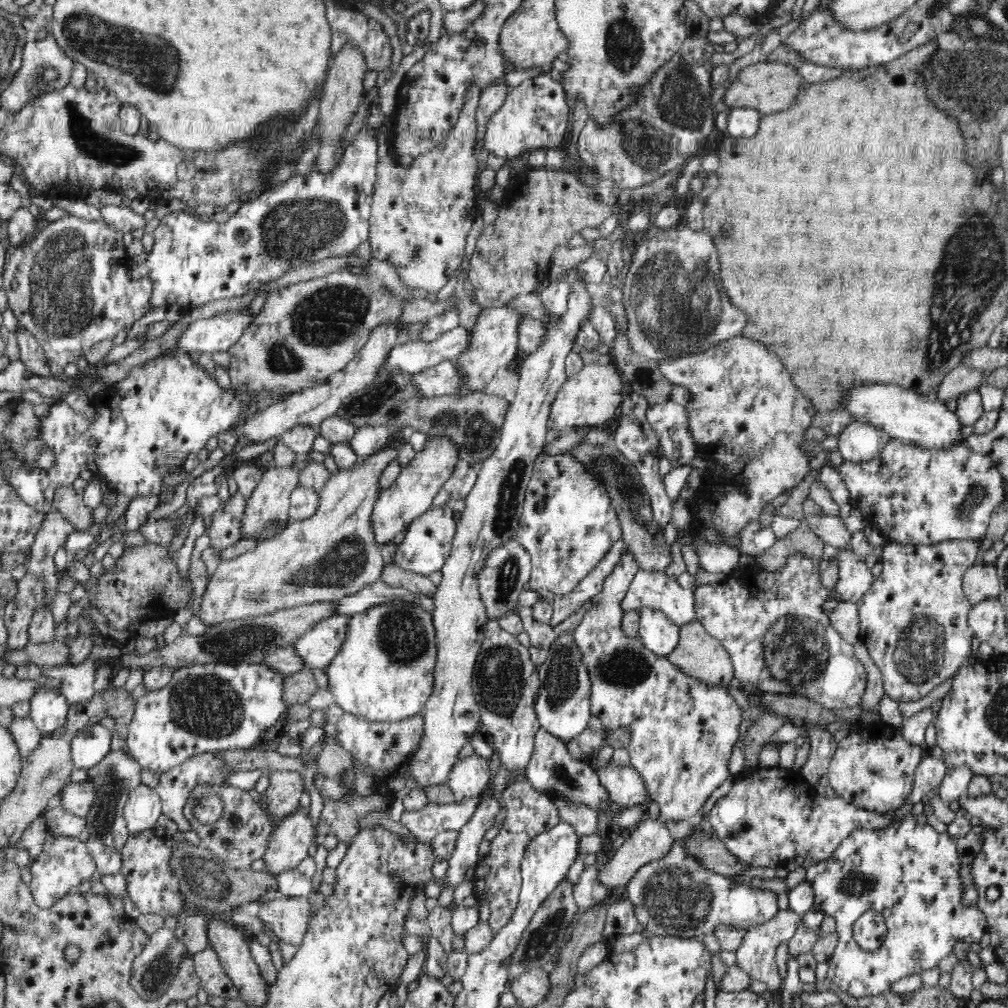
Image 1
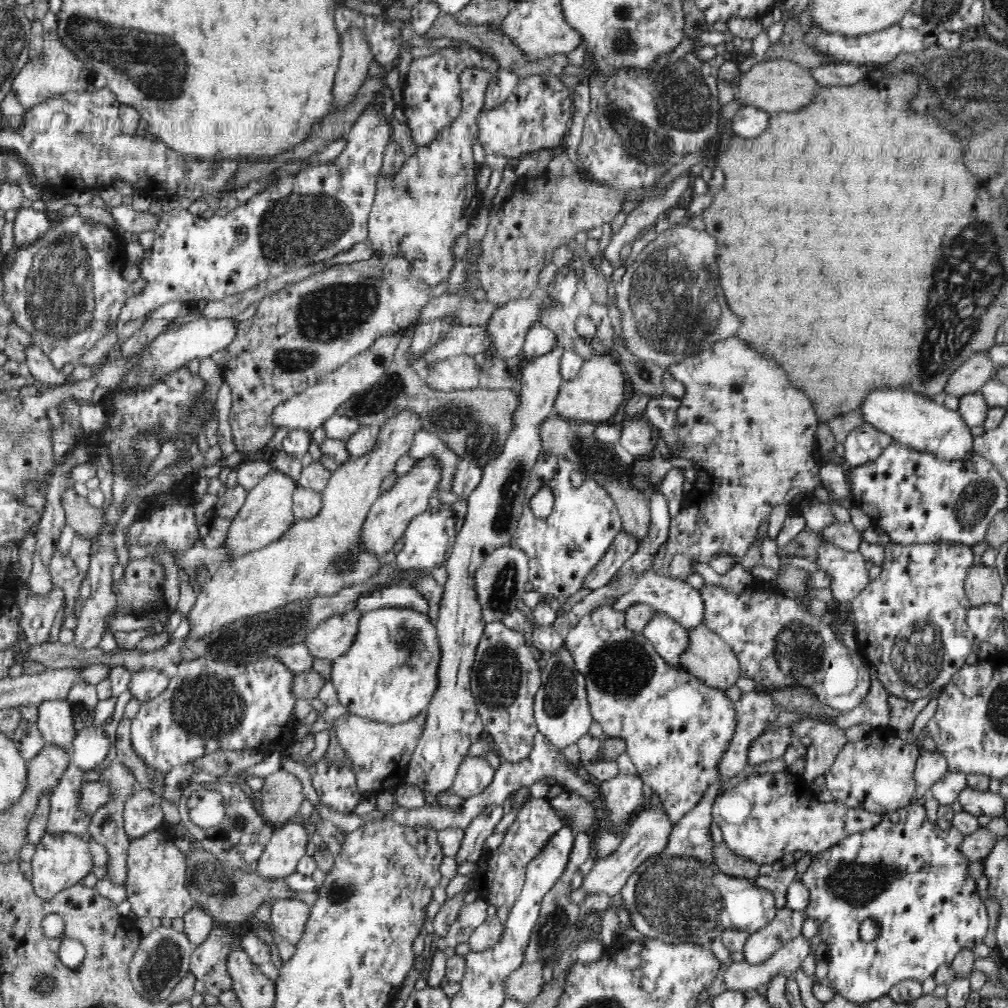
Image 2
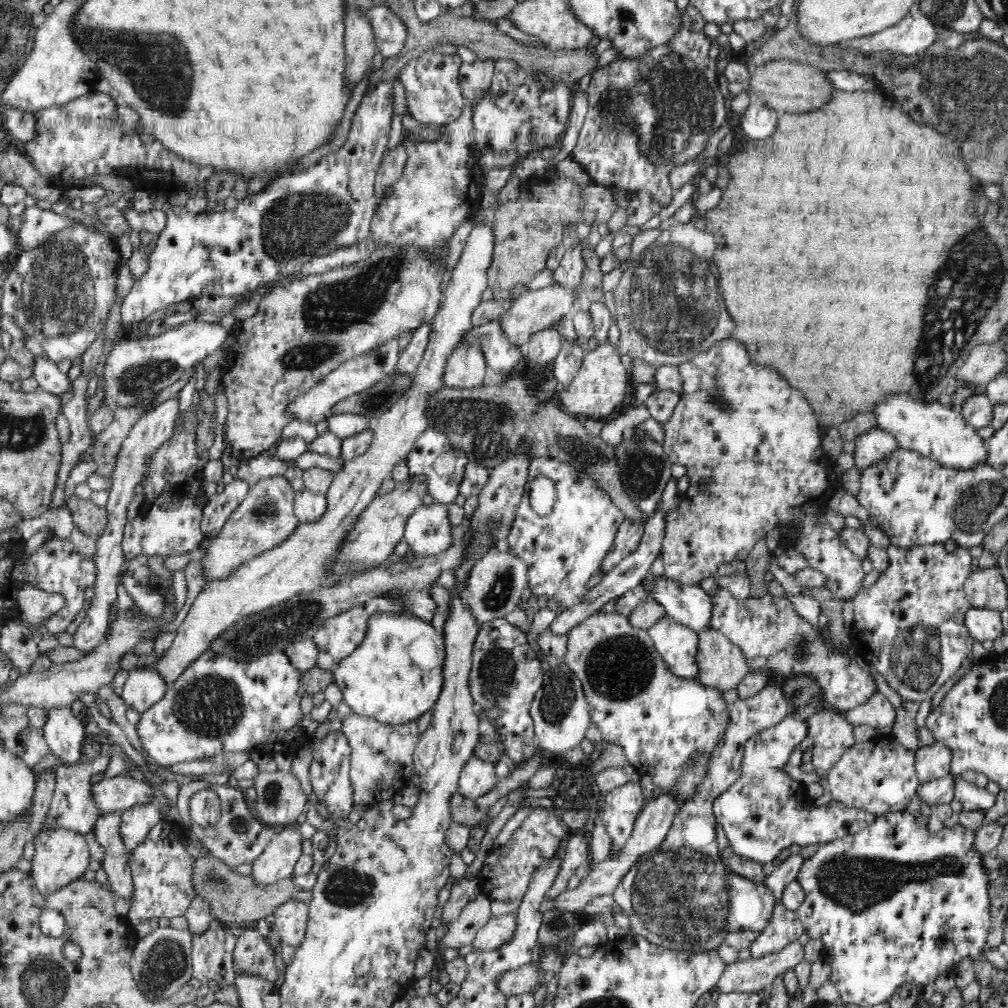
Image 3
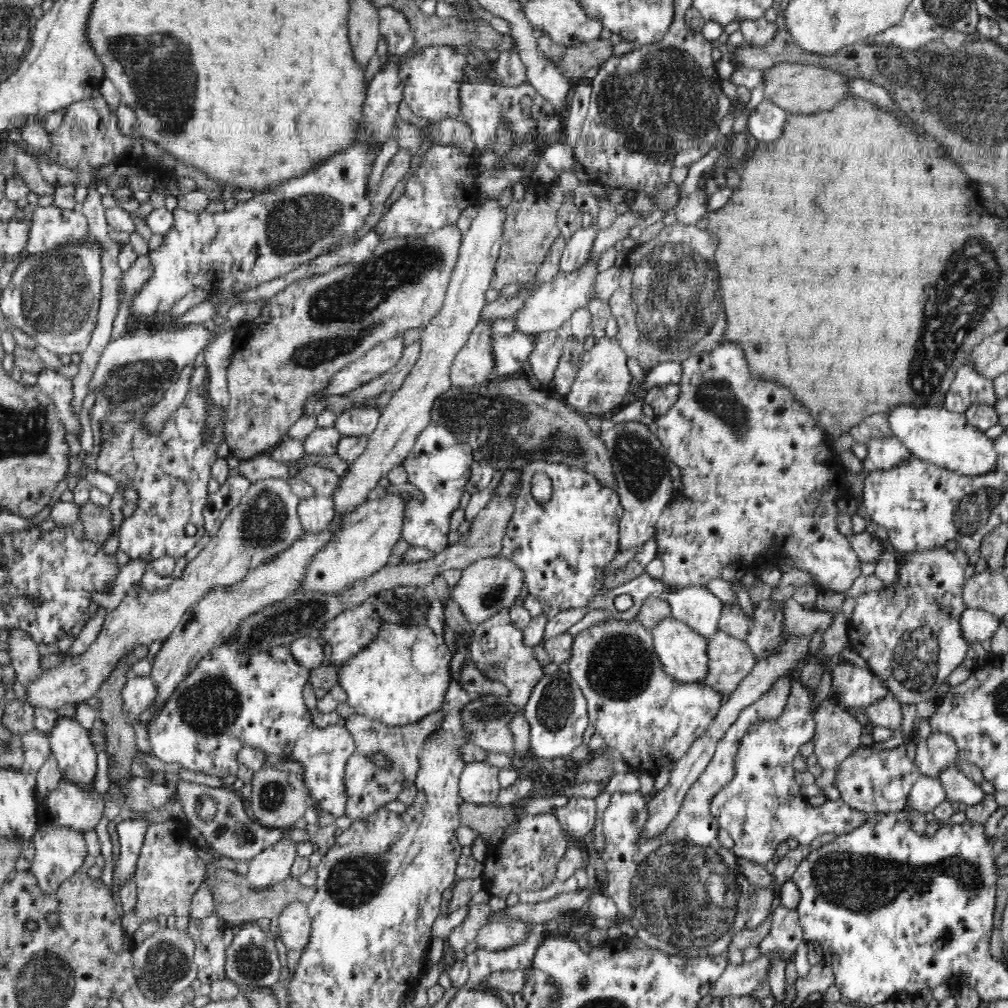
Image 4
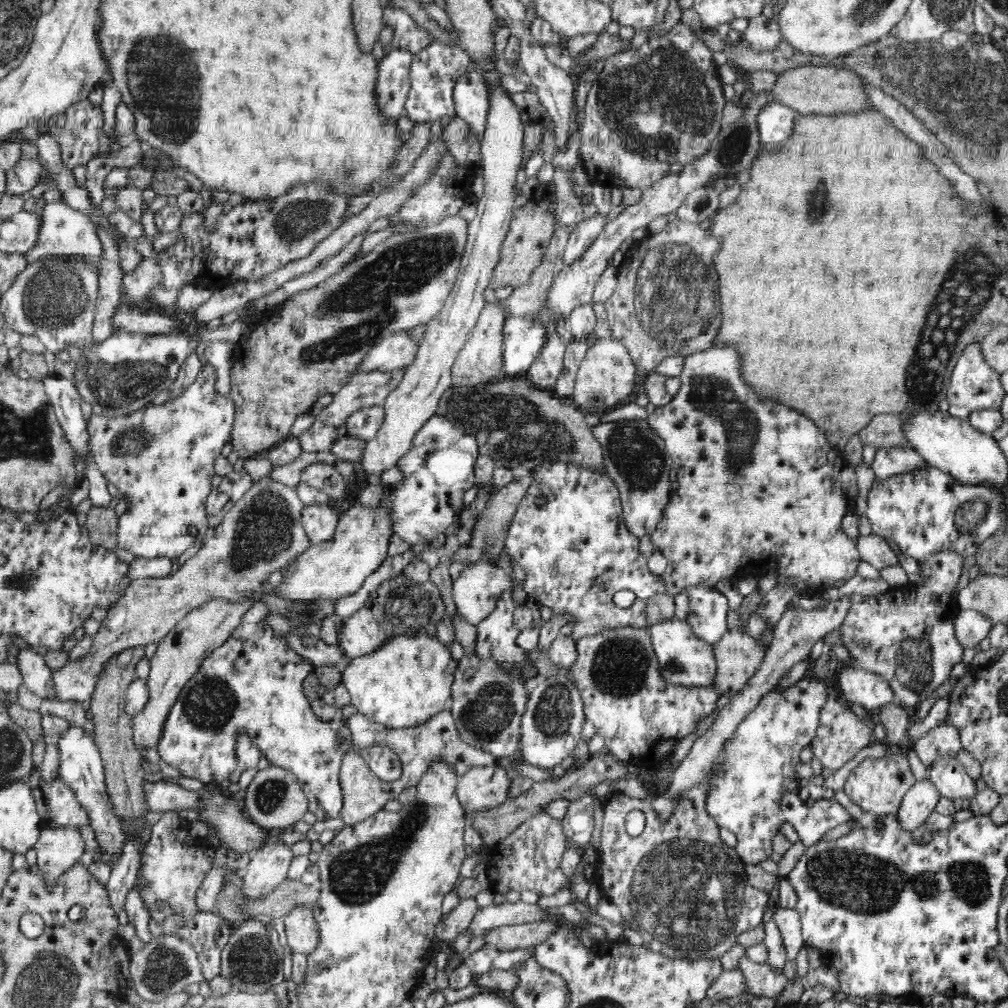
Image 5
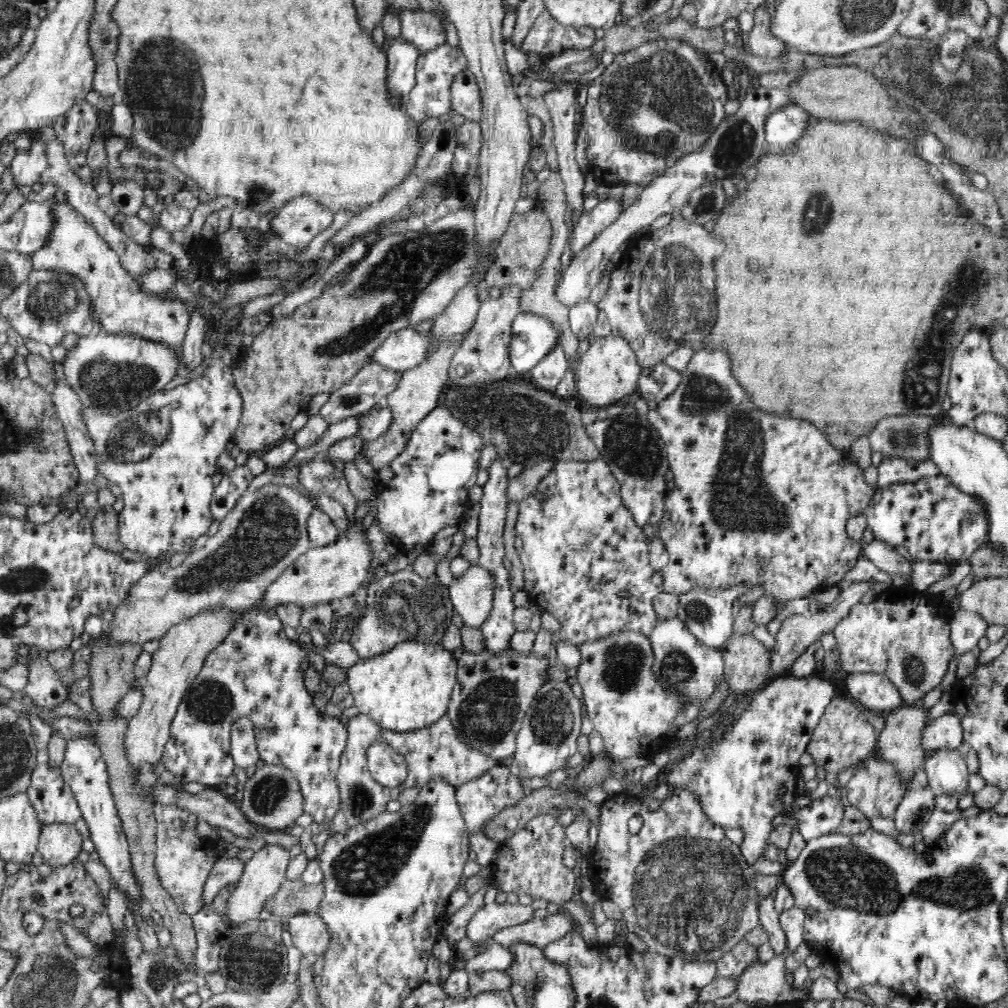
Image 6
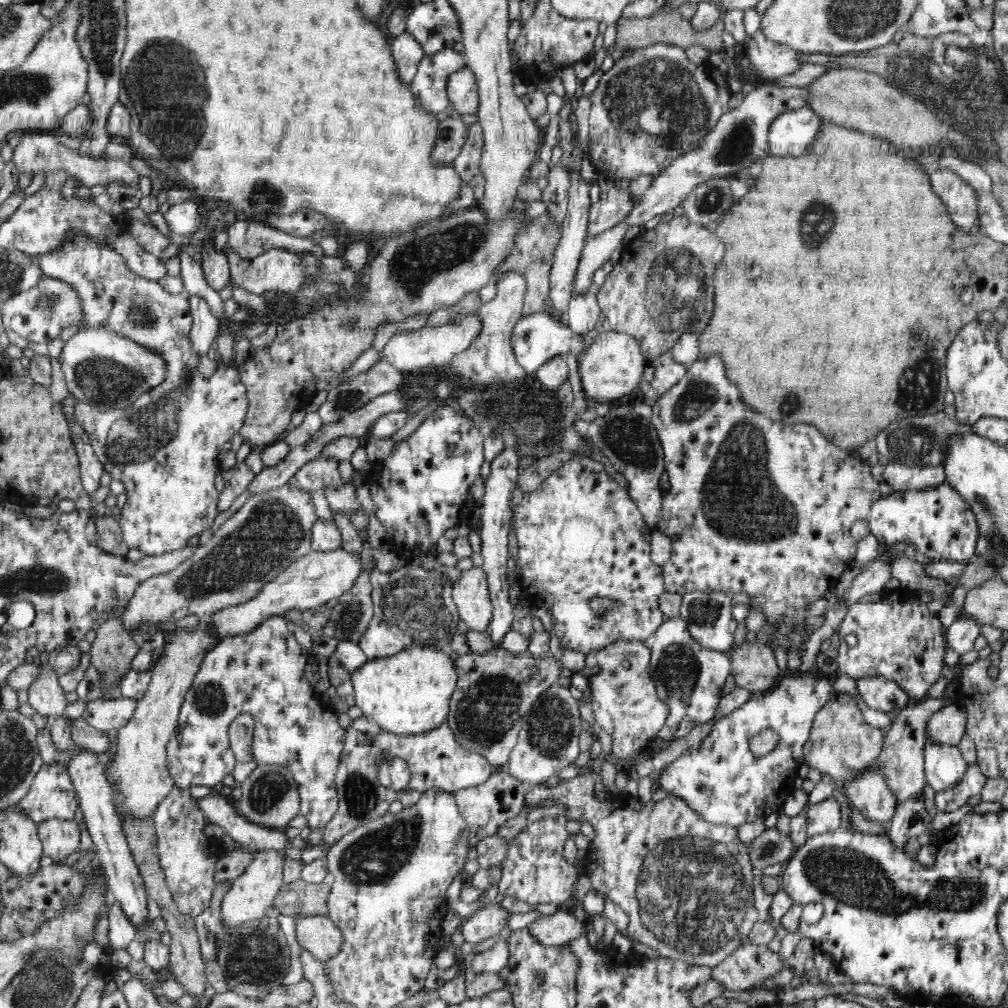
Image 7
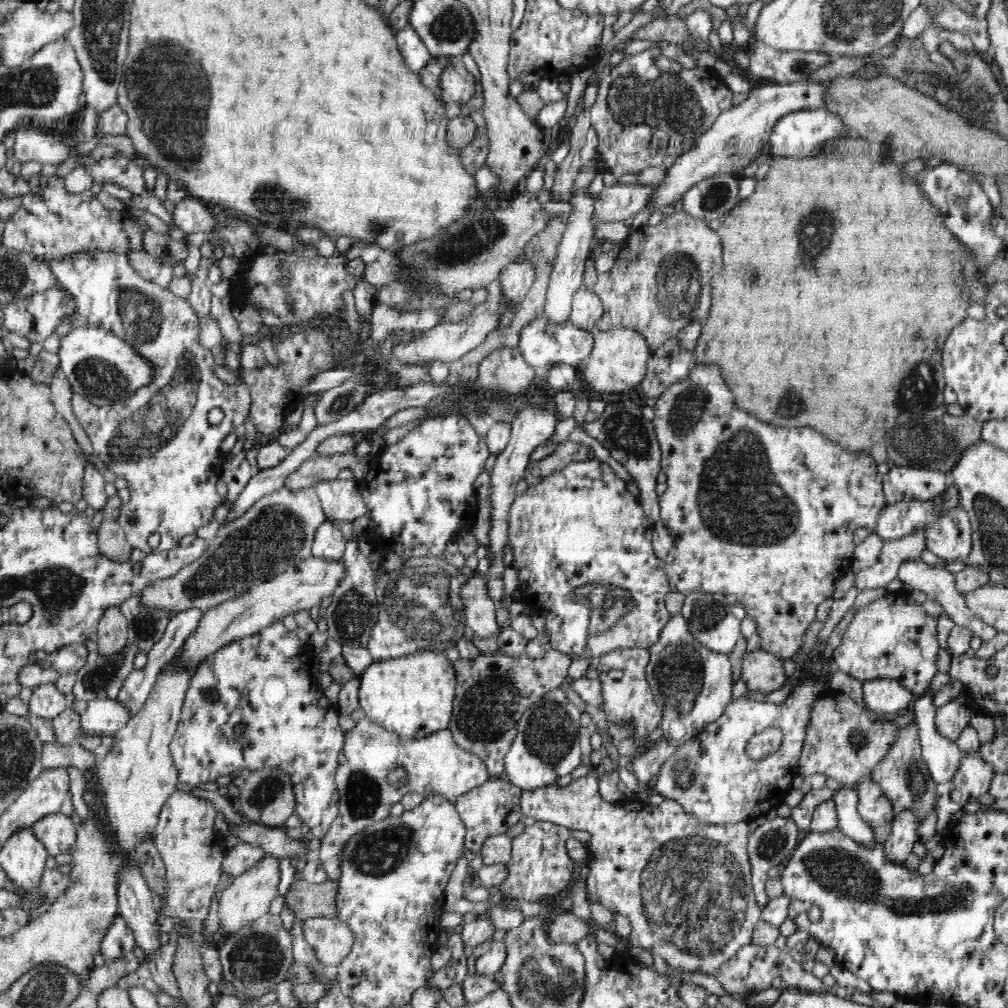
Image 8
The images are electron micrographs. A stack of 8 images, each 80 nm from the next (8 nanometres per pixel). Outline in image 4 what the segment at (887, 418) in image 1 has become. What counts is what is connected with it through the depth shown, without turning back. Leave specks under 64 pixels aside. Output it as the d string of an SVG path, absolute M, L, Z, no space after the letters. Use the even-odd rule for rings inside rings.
M898 406L890 410L888 416L894 435L919 460L960 474L960 477L984 477L985 474L1000 471L995 442L968 424L965 414L952 413L944 406L935 408Z

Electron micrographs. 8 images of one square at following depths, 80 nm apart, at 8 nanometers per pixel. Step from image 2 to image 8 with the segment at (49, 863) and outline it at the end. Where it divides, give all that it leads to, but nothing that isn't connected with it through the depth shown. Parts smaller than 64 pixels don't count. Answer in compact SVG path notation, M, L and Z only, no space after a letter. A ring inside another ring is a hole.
M56 811L32 823L34 836L45 846L48 854L56 856L70 852L76 842L76 827L70 814Z

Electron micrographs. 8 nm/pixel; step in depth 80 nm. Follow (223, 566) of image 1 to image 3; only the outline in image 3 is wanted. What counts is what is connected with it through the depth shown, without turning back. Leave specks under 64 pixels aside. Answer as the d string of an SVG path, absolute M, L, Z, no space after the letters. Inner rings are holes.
M478 222L470 230L464 250L456 260L452 276L446 284L439 311L431 320L426 348L407 389L385 410L385 414L375 420L372 443L366 453L344 461L341 470L334 474L334 481L326 494L328 510L323 518L311 524L299 523L291 538L268 553L246 562L227 581L204 584L173 627L175 635L172 644L155 662L154 671L164 684L174 684L188 670L188 666L200 658L200 654L210 649L220 634L224 634L242 618L287 601L296 593L331 587L340 582L333 576L325 576L326 568L322 570L322 567L330 564L343 536L351 529L355 518L374 500L383 480L389 478L392 470L408 457L415 441L428 429L428 400L432 394L446 387L444 370L448 358L464 342L464 336L475 327L472 325L472 314L480 306L484 290L489 288L488 268L492 266L496 248L496 231L492 225Z

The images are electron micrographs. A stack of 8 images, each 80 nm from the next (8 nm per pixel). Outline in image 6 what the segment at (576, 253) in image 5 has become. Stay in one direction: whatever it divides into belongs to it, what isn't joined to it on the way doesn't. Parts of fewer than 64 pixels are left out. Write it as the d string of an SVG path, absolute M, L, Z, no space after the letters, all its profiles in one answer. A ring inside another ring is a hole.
M609 194L606 200L598 201L598 204L588 210L580 220L580 223L574 228L572 234L572 251L574 256L580 252L587 244L590 244L603 230L619 220L624 206L623 199L616 200Z

